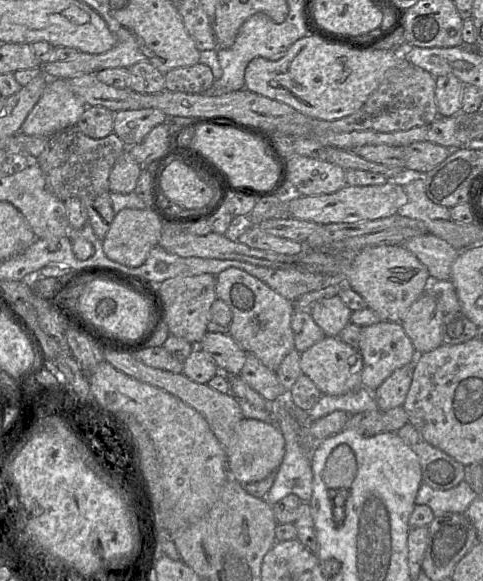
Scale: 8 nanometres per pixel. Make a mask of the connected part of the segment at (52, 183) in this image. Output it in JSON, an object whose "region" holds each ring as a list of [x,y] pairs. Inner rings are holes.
{"region":[[[74,125],[49,136],[43,152],[37,157],[49,191],[63,201],[79,198],[86,206],[89,223],[101,241],[115,216],[110,199],[109,175],[126,148],[114,132],[105,138],[93,139]]]}

